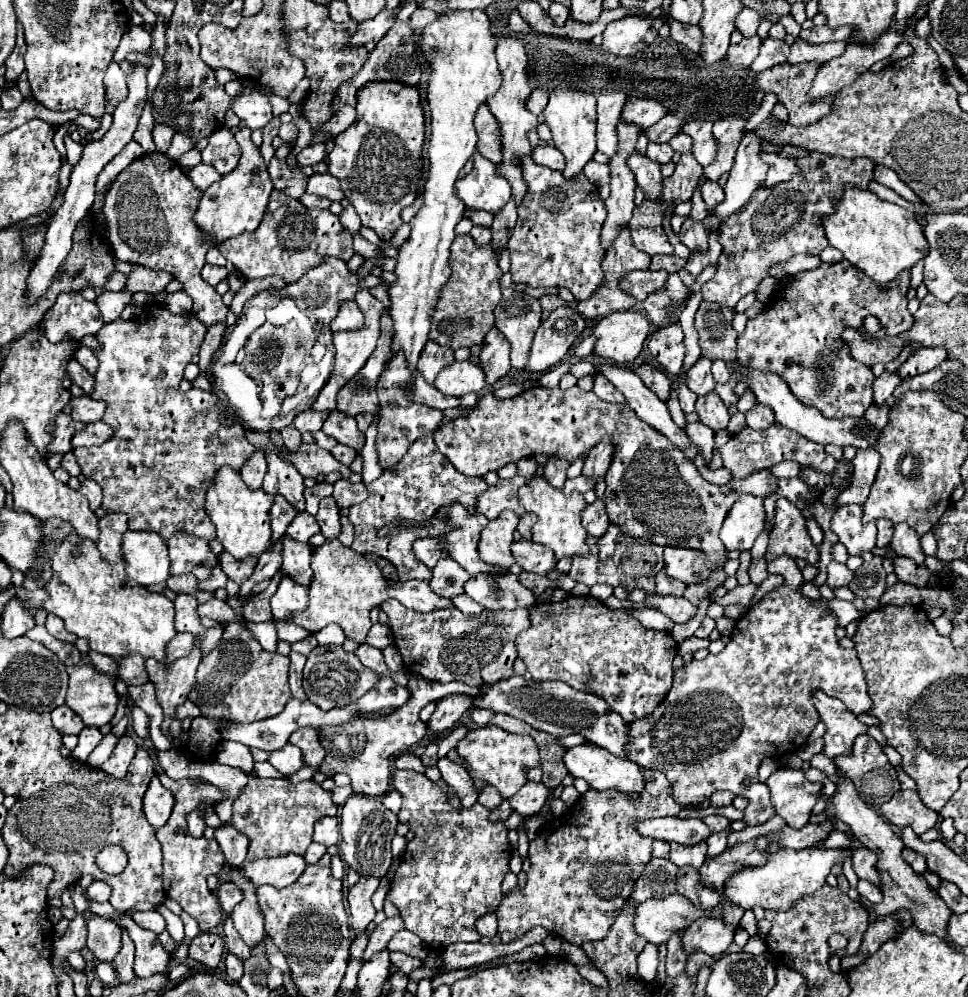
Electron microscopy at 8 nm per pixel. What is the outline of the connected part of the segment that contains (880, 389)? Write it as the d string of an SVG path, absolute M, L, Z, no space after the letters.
M885 371L883 375L879 375L873 383L873 391L875 391L875 403L877 407L885 405L887 399L891 397L891 393L895 391L895 387L901 383L901 377L897 377L895 373L889 373Z

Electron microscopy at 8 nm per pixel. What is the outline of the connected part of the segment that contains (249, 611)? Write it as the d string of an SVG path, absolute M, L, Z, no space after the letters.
M277 571L277 575L273 575L273 579L269 581L269 587L265 591L245 599L245 603L241 607L241 615L249 621L271 621L273 615L271 609L269 609L269 599L277 591L277 585L279 585L281 579L283 579L283 575L281 575L281 571Z

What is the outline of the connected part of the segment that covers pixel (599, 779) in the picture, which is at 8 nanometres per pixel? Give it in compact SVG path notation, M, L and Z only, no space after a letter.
M579 745L579 747L571 747L565 757L565 767L569 769L569 773L573 777L581 777L585 779L593 789L597 791L605 791L605 789L615 789L621 793L641 793L645 789L645 777L641 767L637 767L637 763L629 763L627 759L621 759L597 745Z

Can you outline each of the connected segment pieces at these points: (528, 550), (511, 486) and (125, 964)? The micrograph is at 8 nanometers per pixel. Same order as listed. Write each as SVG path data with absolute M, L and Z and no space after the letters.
M519 539L511 545L511 553L513 553L515 561L525 571L531 571L531 573L537 573L537 575L549 573L551 569L555 569L555 563L557 563L553 551L549 551L549 547L535 543L535 541Z
M515 475L513 479L499 479L497 485L489 487L483 495L477 499L477 511L481 511L487 519L495 519L501 511L509 509L517 515L523 515L525 509L519 505L517 491L525 485L527 481L521 475Z
M121 929L121 951L117 955L117 959L113 959L113 967L117 971L117 981L129 981L133 979L133 959L135 959L135 947L133 947L133 941L129 939L129 933L127 929Z

